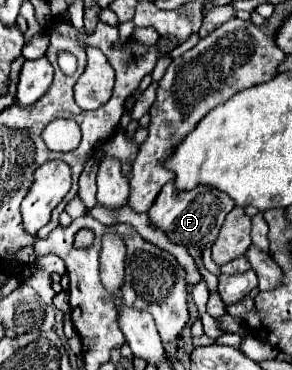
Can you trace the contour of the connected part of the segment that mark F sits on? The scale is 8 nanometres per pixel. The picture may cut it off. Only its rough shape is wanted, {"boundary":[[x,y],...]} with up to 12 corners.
{"boundary":[[171,181],[147,211],[173,243],[217,239],[235,207],[215,187],[179,191]]}

